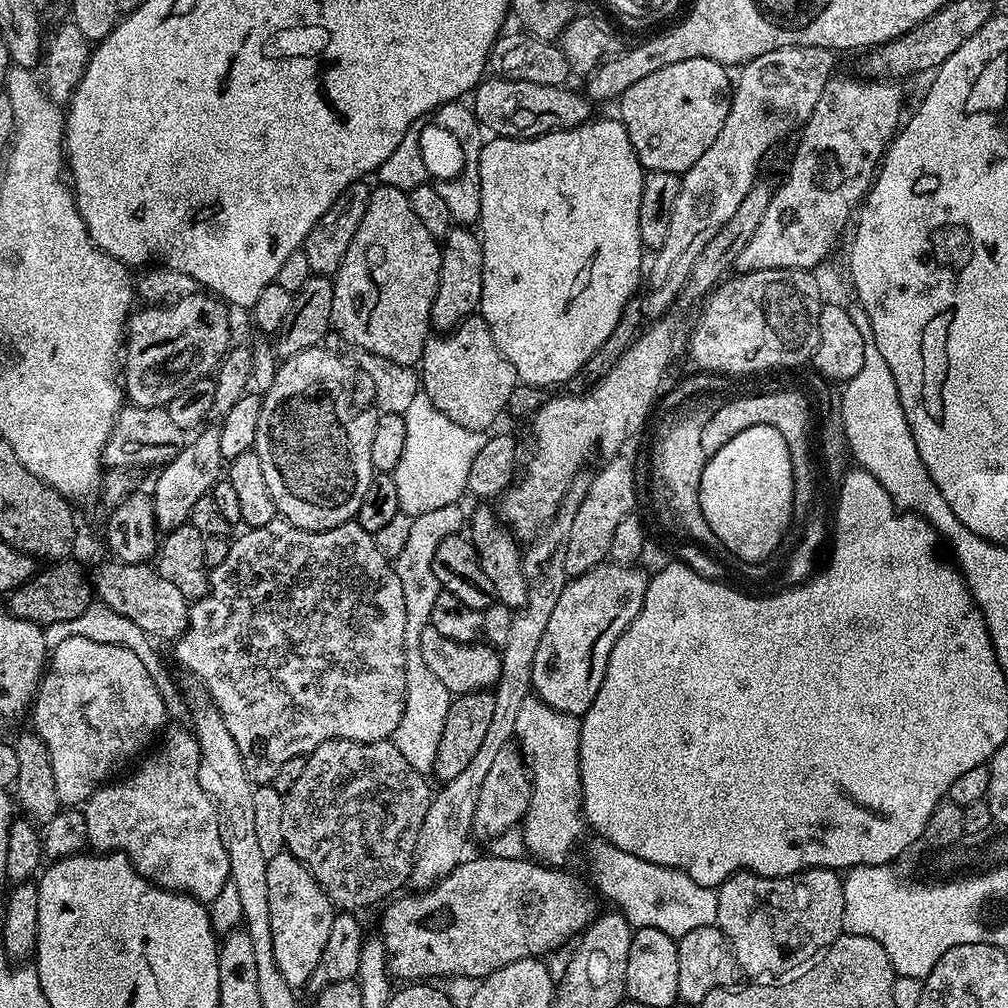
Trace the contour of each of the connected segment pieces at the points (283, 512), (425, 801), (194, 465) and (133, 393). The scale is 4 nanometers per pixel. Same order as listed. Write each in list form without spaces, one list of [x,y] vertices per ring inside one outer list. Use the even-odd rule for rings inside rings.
[[[324,346],[302,350],[285,359],[277,370],[268,393],[263,393],[258,414],[258,434],[255,452],[262,462],[266,490],[274,498],[277,513],[295,528],[311,532],[325,532],[339,524],[347,524],[355,517],[366,486],[370,486],[374,469],[370,462],[370,442],[374,442],[377,413],[359,412],[347,399],[350,396],[352,372]]]
[[[391,739],[378,742],[354,742],[353,740],[331,740],[322,742],[313,752],[309,752],[303,767],[303,773],[299,775],[298,782],[283,793],[284,805],[282,806],[282,834],[284,846],[292,852],[305,866],[311,870],[312,877],[322,886],[322,890],[340,910],[357,910],[356,908],[368,908],[379,900],[387,901],[393,894],[399,893],[403,884],[409,883],[412,874],[412,858],[416,855],[416,843],[418,834],[422,830],[422,818],[426,818],[426,812],[430,810],[430,802],[434,795],[433,789],[428,789],[425,773],[414,770],[402,754],[392,745]]]
[[[219,427],[207,428],[196,434],[201,436],[194,437],[192,441],[189,439],[184,449],[157,471],[160,473],[156,476],[156,485],[150,488],[150,495],[154,502],[156,527],[161,533],[173,532],[178,526],[189,523],[198,498],[209,495],[225,471],[226,462],[222,458],[222,445],[218,442]]]
[[[196,290],[196,293],[194,293],[193,296],[184,296],[181,300],[174,300],[175,299],[165,303],[163,306],[144,306],[144,309],[142,309],[141,312],[136,310],[129,315],[128,323],[126,325],[126,343],[122,348],[122,368],[124,364],[124,384],[122,383],[122,392],[127,399],[128,396],[132,399],[129,401],[131,401],[135,407],[162,408],[167,406],[174,398],[178,398],[178,394],[182,394],[182,390],[186,390],[186,386],[190,386],[196,380],[203,380],[209,374],[215,373],[220,361],[224,359],[230,347],[230,341],[228,341],[228,311],[230,311],[230,308],[225,301],[211,294],[205,294],[200,290]]]

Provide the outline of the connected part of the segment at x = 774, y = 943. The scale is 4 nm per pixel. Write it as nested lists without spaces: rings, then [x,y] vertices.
[[[806,868],[803,872],[795,872],[792,876],[758,876],[754,872],[737,872],[735,876],[730,877],[720,883],[716,889],[718,898],[718,914],[716,915],[715,927],[723,932],[728,940],[728,945],[732,947],[734,958],[738,962],[741,973],[748,978],[784,978],[789,972],[794,970],[794,966],[802,966],[811,956],[817,952],[829,948],[839,936],[844,932],[844,923],[842,914],[844,913],[844,882],[839,871],[831,868]]]

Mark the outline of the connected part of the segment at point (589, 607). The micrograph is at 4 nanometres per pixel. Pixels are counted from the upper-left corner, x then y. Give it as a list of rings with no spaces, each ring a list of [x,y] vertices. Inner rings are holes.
[[[605,562],[586,574],[571,577],[562,590],[554,611],[550,613],[546,634],[542,634],[542,642],[538,642],[538,654],[534,654],[532,675],[533,693],[545,700],[554,710],[578,717],[583,717],[584,713],[590,710],[602,686],[602,678],[606,674],[610,654],[620,635],[628,629],[630,622],[638,614],[644,601],[649,577],[643,576],[638,569],[639,567],[636,566]]]

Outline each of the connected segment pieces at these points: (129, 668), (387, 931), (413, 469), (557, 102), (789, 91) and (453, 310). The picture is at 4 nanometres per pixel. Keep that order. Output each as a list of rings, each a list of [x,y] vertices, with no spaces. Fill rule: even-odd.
[[[71,636],[66,638],[66,642],[58,642],[58,646],[51,649],[46,671],[30,708],[30,717],[31,727],[42,738],[50,754],[54,787],[58,790],[61,805],[76,806],[89,800],[97,788],[113,775],[111,772],[115,768],[122,767],[127,760],[135,761],[145,751],[143,748],[148,740],[155,741],[165,727],[164,708],[166,702],[162,694],[158,694],[158,686],[154,686],[150,673],[146,671],[146,666],[142,666],[134,650],[106,642],[94,642],[81,636]]]
[[[508,856],[468,858],[436,887],[412,894],[416,896],[401,895],[396,898],[401,900],[393,899],[381,914],[378,929],[386,946],[388,970],[393,977],[400,982],[428,982],[436,978],[432,976],[483,978],[510,962],[518,962],[518,958],[540,958],[545,955],[543,952],[552,952],[567,940],[575,941],[598,915],[595,898],[570,873],[564,872],[568,870],[527,859],[511,860]]]
[[[423,391],[414,394],[403,418],[406,422],[406,446],[402,449],[402,458],[398,458],[398,466],[391,472],[394,486],[398,486],[401,513],[415,517],[442,506],[460,504],[460,495],[465,495],[468,487],[467,478],[474,458],[486,445],[488,436],[483,431],[475,432],[446,418],[446,414],[442,414]]]
[[[481,79],[470,96],[470,107],[477,120],[491,135],[509,140],[529,140],[561,128],[577,128],[588,123],[593,105],[587,95],[571,92],[568,86],[542,86],[521,80]]]
[[[786,46],[752,59],[741,67],[741,74],[735,79],[731,108],[718,136],[724,136],[724,132],[728,132],[728,136],[736,136],[736,140],[764,140],[764,153],[769,153],[788,130],[803,127],[809,120],[819,95],[826,88],[826,82],[835,73],[834,59],[836,56],[831,49],[810,46]]]
[[[454,226],[443,237],[440,250],[440,273],[438,274],[438,290],[432,307],[431,327],[437,333],[443,334],[451,331],[457,324],[461,324],[465,318],[473,315],[480,307],[482,298],[482,278],[484,277],[484,247],[480,245],[480,237],[471,227]]]

